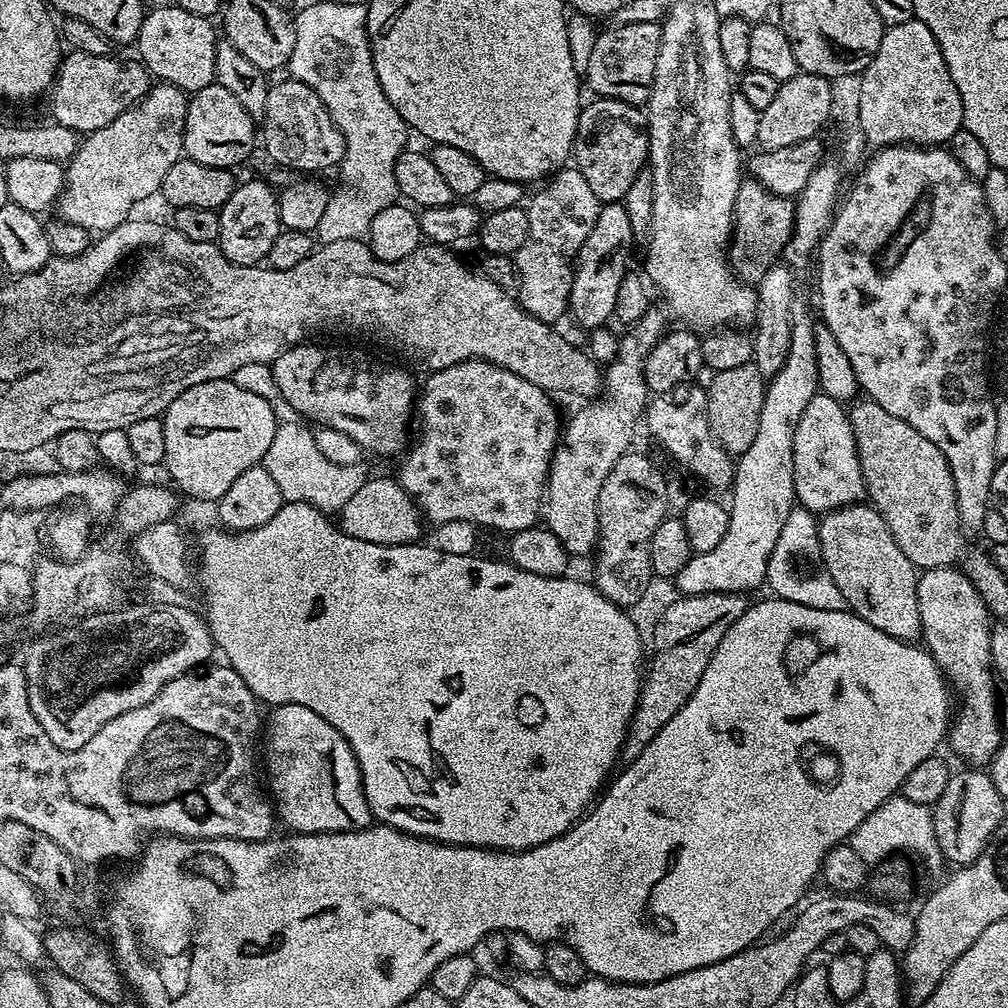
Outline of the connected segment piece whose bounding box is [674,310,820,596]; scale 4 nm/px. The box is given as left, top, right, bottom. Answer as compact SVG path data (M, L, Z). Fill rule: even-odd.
M801 310L792 313L792 345L786 362L771 379L767 381L764 389L764 405L762 418L758 418L758 438L750 442L750 450L743 452L735 461L732 473L733 504L730 504L728 513L728 529L722 542L714 546L714 550L692 554L688 564L682 566L674 577L677 593L685 596L697 596L707 592L742 592L751 593L751 588L756 588L765 583L764 575L770 562L770 554L778 542L778 534L782 534L782 526L797 503L794 490L794 429L798 427L798 418L802 418L802 410L806 410L806 402L820 392L818 382L818 362L816 361L816 338L814 323Z

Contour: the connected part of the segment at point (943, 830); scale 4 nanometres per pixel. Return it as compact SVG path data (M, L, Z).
M953 771L946 782L946 790L942 790L942 798L931 805L938 846L943 859L947 863L949 860L952 866L973 864L988 845L988 839L1006 818L1006 801L998 794L998 790L994 790L994 782L987 771L968 771L972 772Z

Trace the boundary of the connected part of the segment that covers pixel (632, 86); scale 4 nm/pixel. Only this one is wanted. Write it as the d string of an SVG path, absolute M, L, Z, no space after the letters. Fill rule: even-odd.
M616 24L599 33L594 42L594 55L590 66L582 74L586 88L597 97L605 100L621 100L637 106L647 105L654 74L658 66L661 25L655 24Z

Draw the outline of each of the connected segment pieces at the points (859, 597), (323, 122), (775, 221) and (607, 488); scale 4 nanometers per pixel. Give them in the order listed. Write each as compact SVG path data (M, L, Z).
M861 502L845 508L836 508L832 512L823 513L819 517L820 529L819 559L824 559L823 571L834 578L834 586L842 590L842 598L846 598L848 608L855 616L870 622L874 630L882 630L882 634L890 634L890 638L916 642L921 639L920 615L918 614L918 569L898 550L898 542L890 534L882 514L873 508L871 503Z
M285 78L271 85L268 89L268 97L266 98L266 114L262 121L262 148L268 151L270 159L284 170L291 170L296 174L316 174L312 172L324 172L327 168L335 169L341 158L344 157L344 139L342 134L334 126L334 122L330 118L330 114L324 109L324 104L318 98L318 94L314 94L314 90L310 90L310 86L306 86L302 82Z
M741 179L738 198L734 198L730 263L732 271L744 283L756 286L768 268L773 267L783 257L795 217L796 206L789 197L775 196L772 192L766 192L754 179Z
M629 450L624 453L622 458L618 458L618 462L614 462L614 470L610 470L610 474L606 474L606 482L602 482L602 491L598 494L598 522L600 523L600 535L596 537L596 546L594 549L594 557L596 556L596 577L594 583L596 589L609 600L617 604L619 608L628 610L631 609L631 604L636 604L648 592L648 583L654 580L653 570L651 568L650 560L650 544L651 538L654 537L654 532L658 529L659 524L664 521L665 517L669 515L668 510L668 488L664 485L664 476L660 473L659 468L655 462L648 456L643 456L637 450Z

